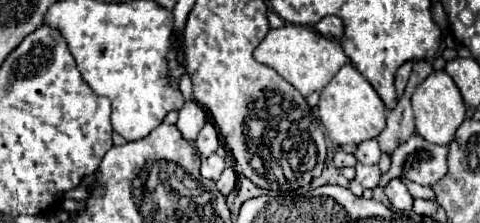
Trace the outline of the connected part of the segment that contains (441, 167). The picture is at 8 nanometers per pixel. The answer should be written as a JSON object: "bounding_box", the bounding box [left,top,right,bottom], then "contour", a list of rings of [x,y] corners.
{"bounding_box":[387,135,449,185],"contour":[[[413,135],[409,141],[401,143],[393,151],[393,155],[391,155],[391,169],[387,173],[391,175],[391,179],[393,177],[401,177],[401,179],[415,181],[419,185],[433,185],[447,173],[447,151],[449,151],[447,147],[427,143],[423,137]]]}

